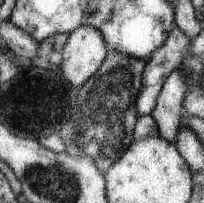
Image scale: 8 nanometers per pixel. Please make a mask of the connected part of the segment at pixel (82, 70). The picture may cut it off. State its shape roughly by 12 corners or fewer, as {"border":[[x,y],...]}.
{"border":[[102,32],[68,34],[57,68],[77,88],[102,66]]}

